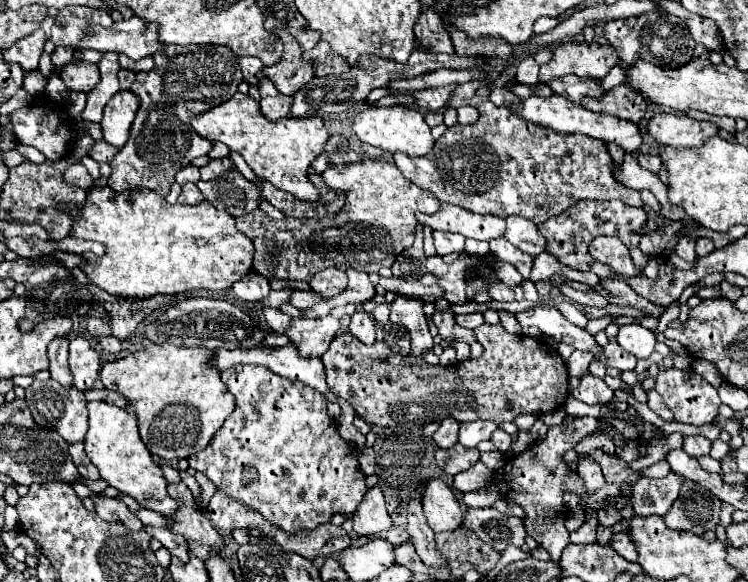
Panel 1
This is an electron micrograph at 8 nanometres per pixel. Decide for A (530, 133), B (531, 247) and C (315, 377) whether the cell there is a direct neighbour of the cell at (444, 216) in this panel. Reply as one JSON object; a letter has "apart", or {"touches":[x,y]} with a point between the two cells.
{"A":{"touches":[471,211]},"B":{"touches":[506,227]},"C":"apart"}

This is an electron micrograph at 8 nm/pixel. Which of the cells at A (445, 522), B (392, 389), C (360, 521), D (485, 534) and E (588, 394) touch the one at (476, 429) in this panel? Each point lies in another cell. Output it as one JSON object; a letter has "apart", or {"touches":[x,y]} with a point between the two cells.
{"A":"apart","B":{"touches":[481,419]},"C":"apart","D":"apart","E":"apart"}

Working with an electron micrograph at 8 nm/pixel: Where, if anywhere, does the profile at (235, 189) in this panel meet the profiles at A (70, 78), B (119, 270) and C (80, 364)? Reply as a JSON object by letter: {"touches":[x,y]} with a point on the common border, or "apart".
{"A":"apart","B":{"touches":[220,209]},"C":"apart"}

